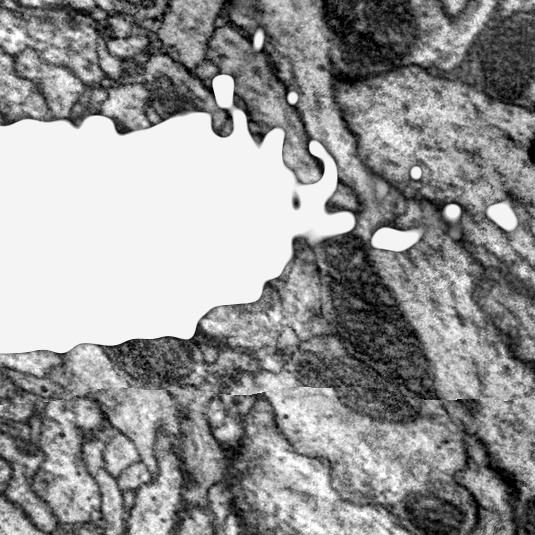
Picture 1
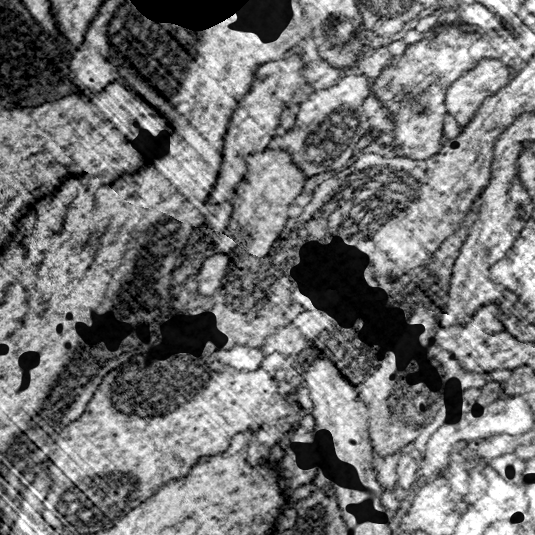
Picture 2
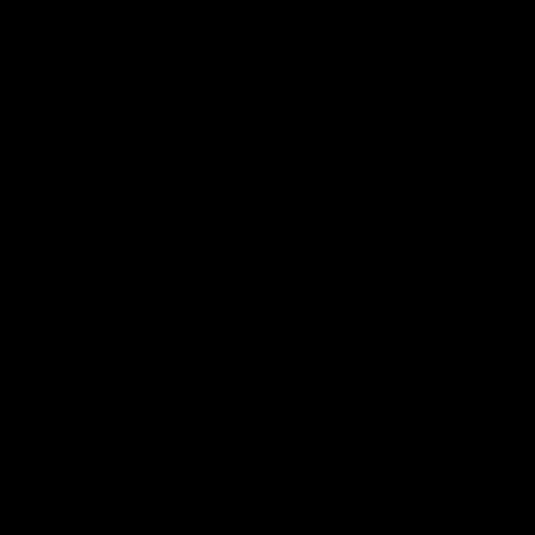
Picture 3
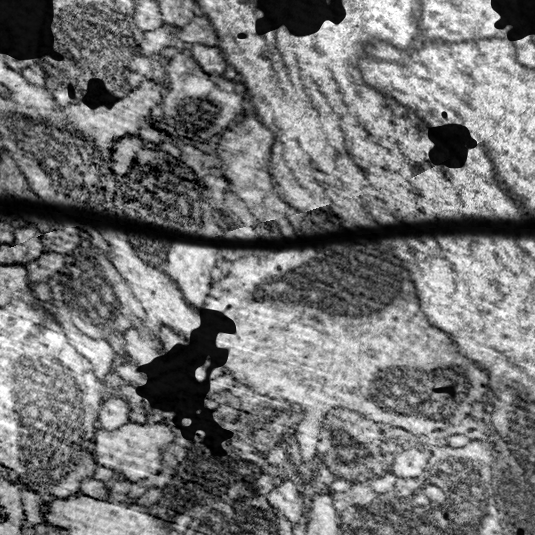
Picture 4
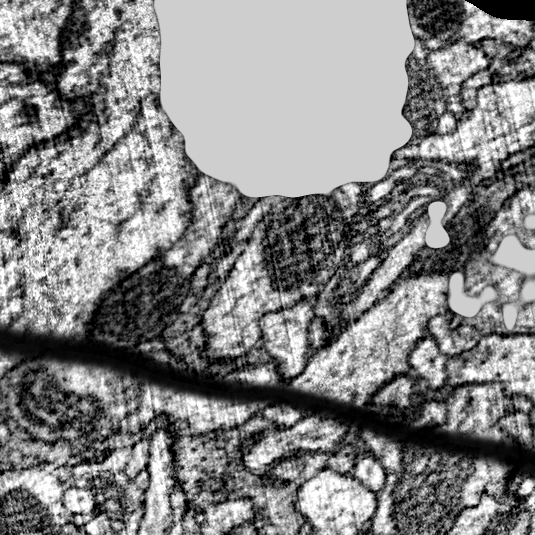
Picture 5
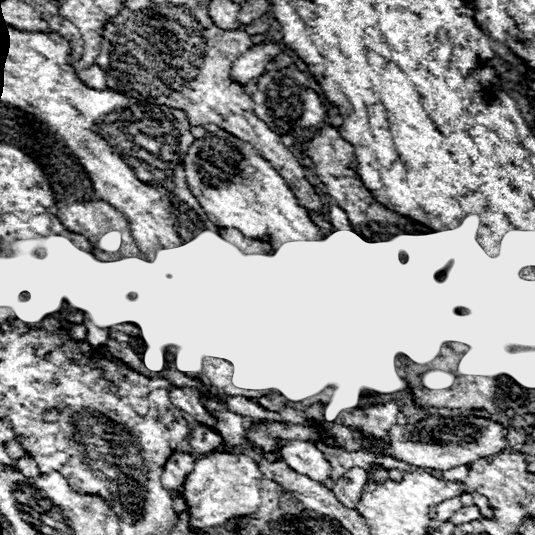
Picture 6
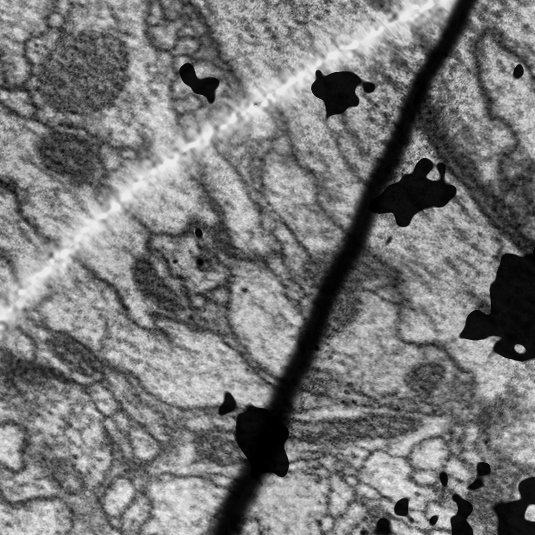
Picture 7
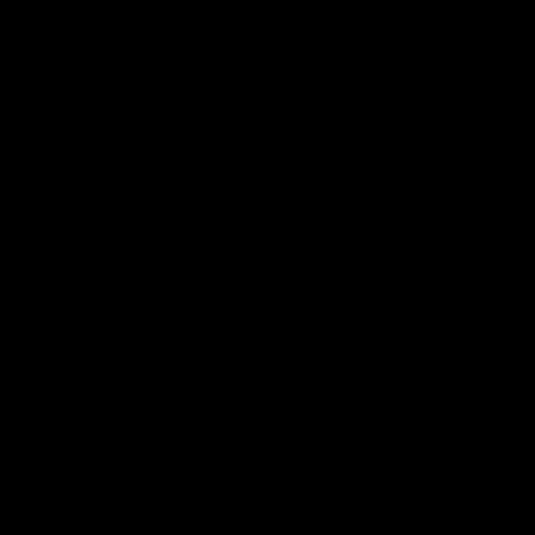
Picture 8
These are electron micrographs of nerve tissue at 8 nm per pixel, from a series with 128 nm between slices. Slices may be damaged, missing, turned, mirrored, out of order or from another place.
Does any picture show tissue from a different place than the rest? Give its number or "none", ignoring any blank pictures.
none

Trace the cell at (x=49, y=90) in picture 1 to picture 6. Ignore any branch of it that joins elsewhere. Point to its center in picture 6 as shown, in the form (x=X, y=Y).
(x=89, y=8)

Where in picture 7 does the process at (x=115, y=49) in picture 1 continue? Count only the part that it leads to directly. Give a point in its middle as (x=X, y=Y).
(x=165, y=37)

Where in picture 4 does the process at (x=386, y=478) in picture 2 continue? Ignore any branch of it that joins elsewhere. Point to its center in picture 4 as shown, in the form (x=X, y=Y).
(x=328, y=331)

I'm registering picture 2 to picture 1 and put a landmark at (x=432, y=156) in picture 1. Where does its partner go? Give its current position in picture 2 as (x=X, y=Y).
(x=93, y=165)

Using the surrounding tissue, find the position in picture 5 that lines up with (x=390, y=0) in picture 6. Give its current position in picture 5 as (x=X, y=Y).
(x=152, y=45)

